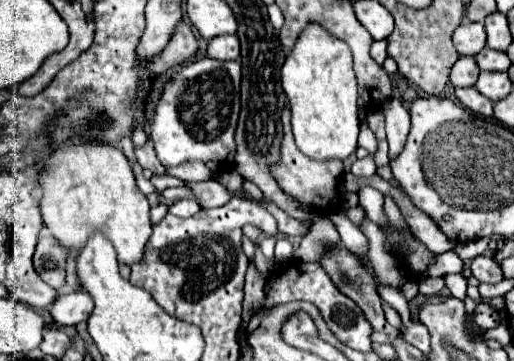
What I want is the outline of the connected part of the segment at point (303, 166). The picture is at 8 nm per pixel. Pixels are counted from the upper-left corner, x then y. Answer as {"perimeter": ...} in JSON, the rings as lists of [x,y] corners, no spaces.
{"perimeter":[[[289,109],[283,111],[283,143],[281,143],[281,161],[273,165],[273,177],[281,185],[281,189],[293,197],[299,197],[299,201],[311,203],[311,201],[327,201],[333,197],[333,193],[339,187],[339,177],[343,173],[343,163],[339,159],[327,159],[327,161],[315,161],[301,153],[293,141],[291,133],[291,113]]]}

